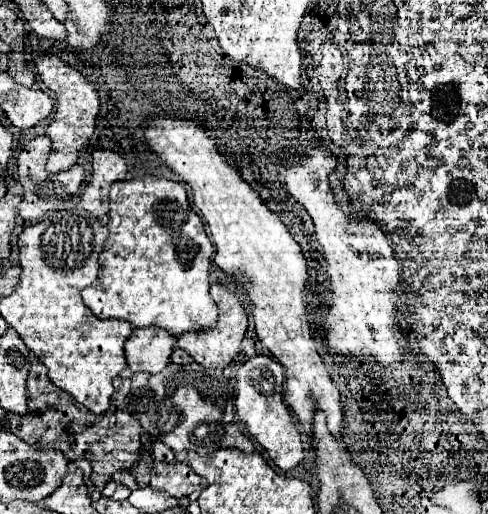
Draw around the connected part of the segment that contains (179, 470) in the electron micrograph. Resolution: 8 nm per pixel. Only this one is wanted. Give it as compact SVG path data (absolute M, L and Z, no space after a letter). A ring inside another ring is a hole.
M178 462L178 464L170 464L166 474L154 474L150 478L150 488L152 490L164 490L168 492L172 498L184 498L190 496L194 490L204 490L204 486L208 486L208 480L198 476L190 466Z

